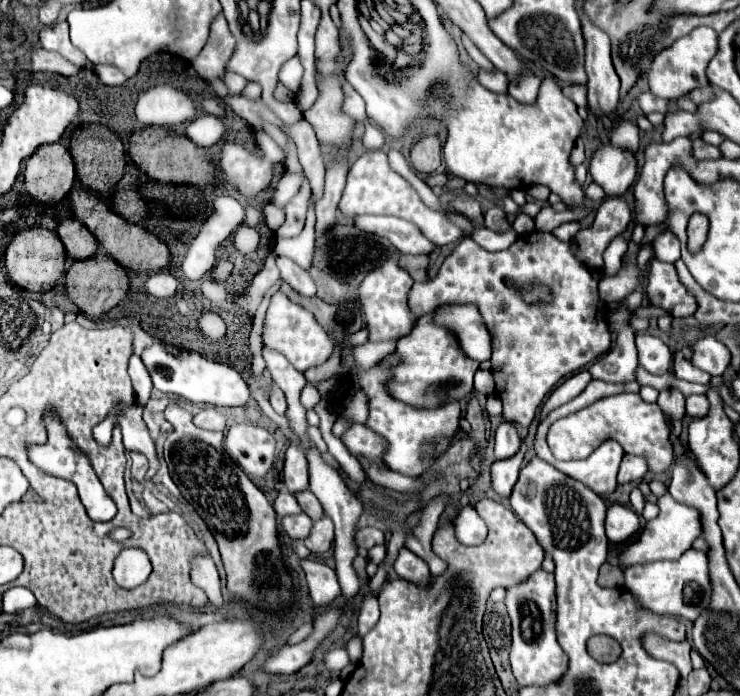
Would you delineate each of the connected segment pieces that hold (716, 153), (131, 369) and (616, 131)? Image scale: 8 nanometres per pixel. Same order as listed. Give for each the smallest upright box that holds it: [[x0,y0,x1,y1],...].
[[694,140,722,160],[128,354,152,406],[610,120,638,150]]

